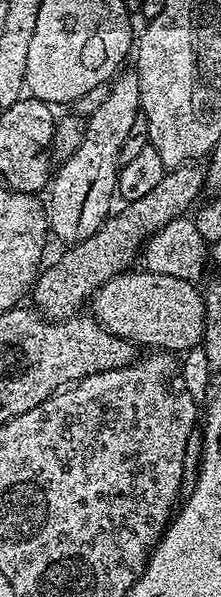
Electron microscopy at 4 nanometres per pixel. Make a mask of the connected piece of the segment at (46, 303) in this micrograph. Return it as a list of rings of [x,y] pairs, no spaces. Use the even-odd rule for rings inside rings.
[[[200,162],[184,164],[181,168],[171,169],[150,194],[137,200],[129,200],[124,209],[113,211],[103,226],[81,244],[73,244],[52,265],[45,267],[34,281],[37,292],[35,307],[41,316],[50,320],[69,320],[77,315],[80,308],[89,303],[98,289],[112,278],[129,271],[137,263],[143,246],[166,222],[187,213],[188,207],[205,191],[205,165]]]

